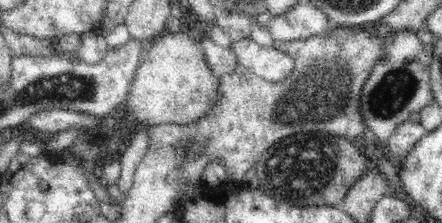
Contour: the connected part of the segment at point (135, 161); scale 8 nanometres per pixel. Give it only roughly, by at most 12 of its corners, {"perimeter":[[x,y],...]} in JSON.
{"perimeter":[[149,127],[131,136],[122,155],[118,188],[123,196],[149,148]]}

